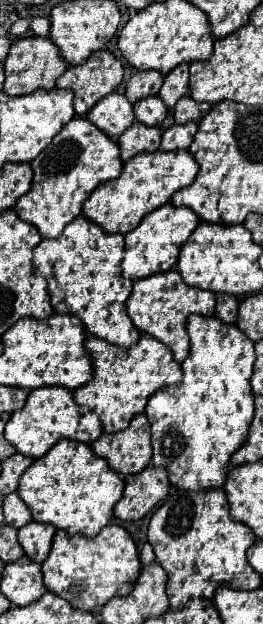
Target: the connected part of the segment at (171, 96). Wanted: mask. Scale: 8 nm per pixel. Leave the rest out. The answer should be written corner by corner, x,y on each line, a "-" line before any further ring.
177,65
173,73
165,75
159,97
167,107
175,107
175,103
189,91
187,83
189,83
189,65

